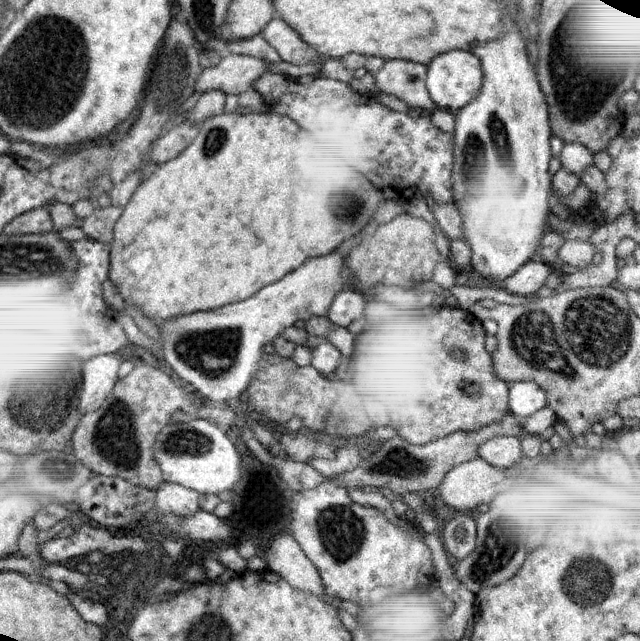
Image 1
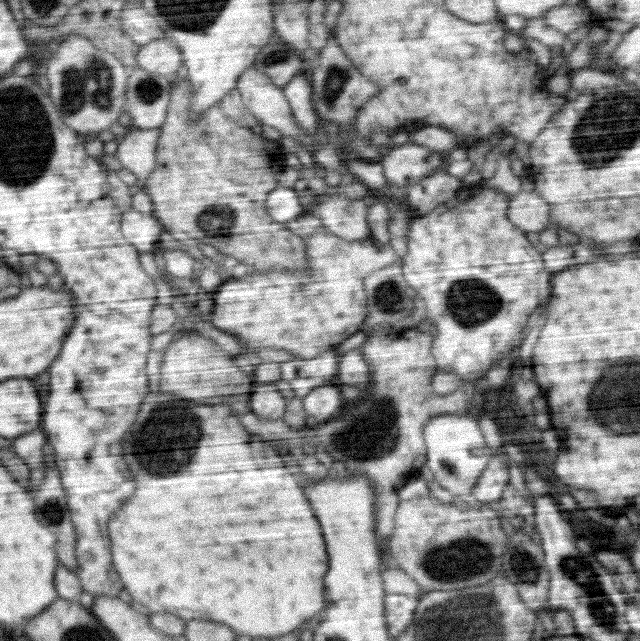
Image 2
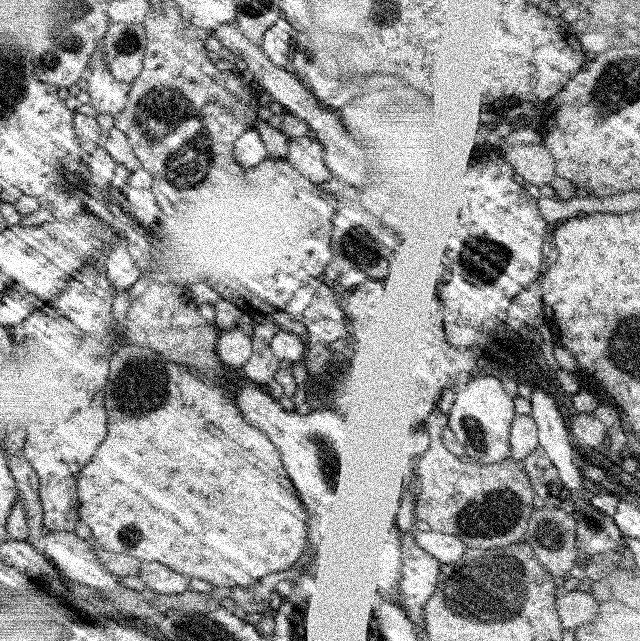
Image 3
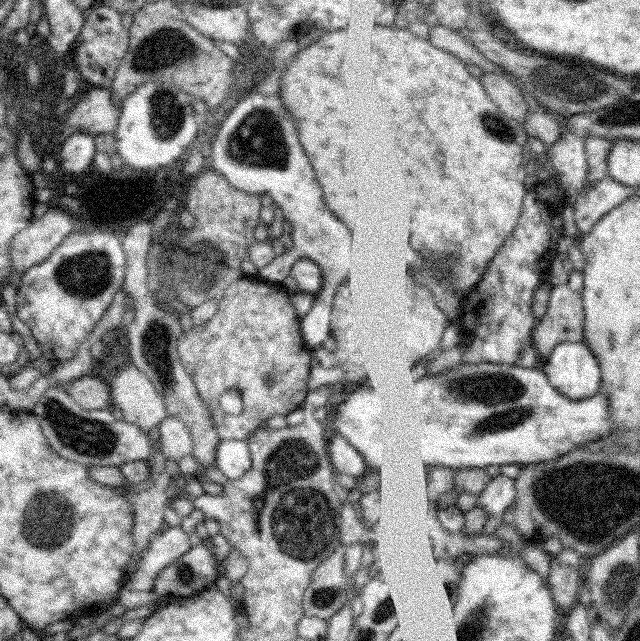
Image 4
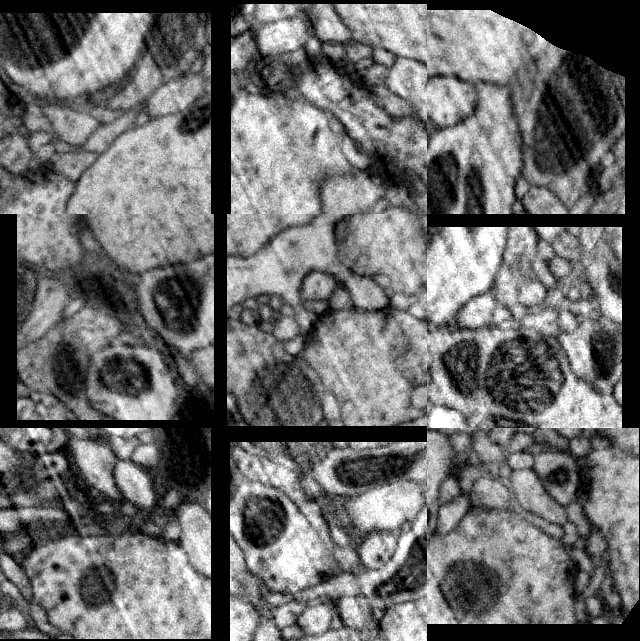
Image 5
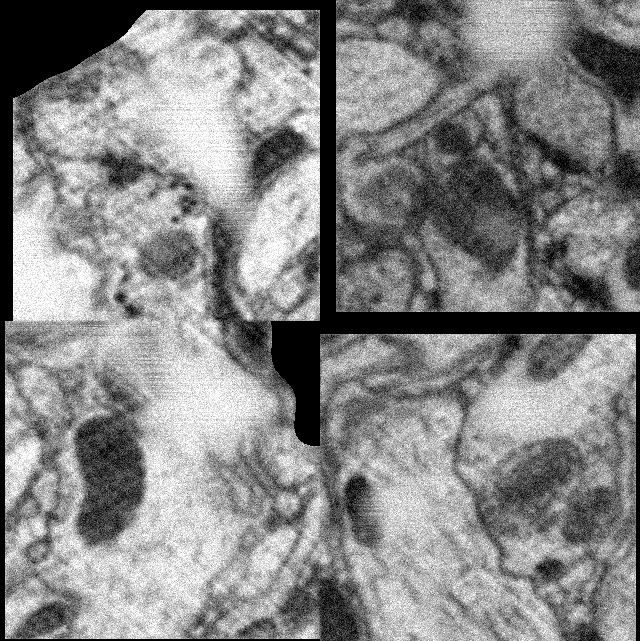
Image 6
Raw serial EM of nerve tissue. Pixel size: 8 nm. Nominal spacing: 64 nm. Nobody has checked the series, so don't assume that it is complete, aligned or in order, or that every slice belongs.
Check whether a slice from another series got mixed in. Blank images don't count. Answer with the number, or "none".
6

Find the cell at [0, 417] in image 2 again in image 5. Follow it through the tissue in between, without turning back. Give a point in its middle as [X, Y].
[445, 100]

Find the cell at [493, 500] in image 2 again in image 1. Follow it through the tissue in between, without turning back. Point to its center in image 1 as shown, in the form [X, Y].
[182, 502]

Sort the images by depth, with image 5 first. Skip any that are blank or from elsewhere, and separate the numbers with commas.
5, 4, 1, 3, 2

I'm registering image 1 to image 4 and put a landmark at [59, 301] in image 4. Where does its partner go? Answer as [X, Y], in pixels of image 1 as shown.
[364, 559]

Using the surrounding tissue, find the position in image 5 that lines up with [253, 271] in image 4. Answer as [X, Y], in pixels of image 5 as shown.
[299, 342]

